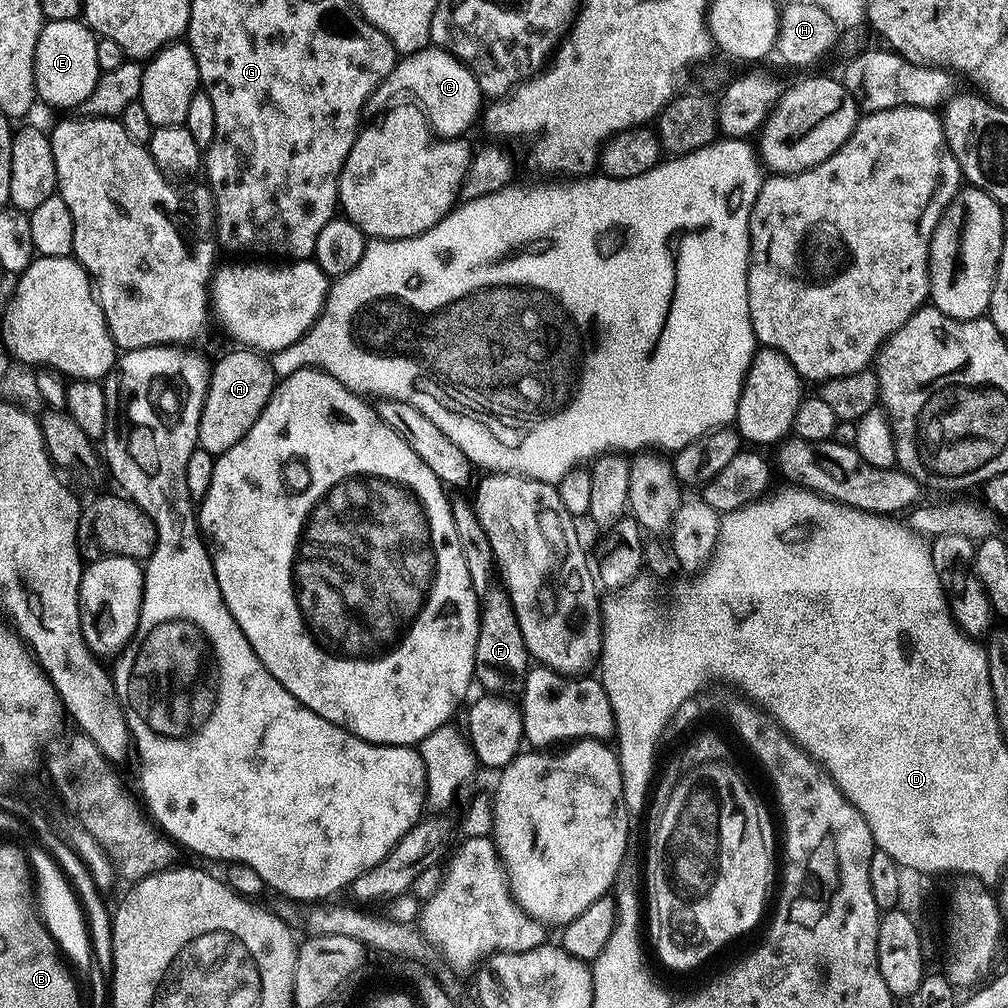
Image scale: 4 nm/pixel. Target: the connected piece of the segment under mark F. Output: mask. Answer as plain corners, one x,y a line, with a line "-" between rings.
489,587
481,601
480,626
478,642
475,648
475,679
482,684
485,691
500,692
514,677
521,679
530,666
528,648
522,638
521,627
518,626
517,615
514,614
513,603
505,587

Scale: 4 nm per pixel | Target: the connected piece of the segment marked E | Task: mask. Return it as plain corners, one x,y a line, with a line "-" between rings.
49,20
40,30
36,47
36,94
52,108
79,109
100,77
97,37
80,20

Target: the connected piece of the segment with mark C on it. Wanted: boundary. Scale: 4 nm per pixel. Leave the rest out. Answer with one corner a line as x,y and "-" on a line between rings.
429,46
401,55
392,73
380,84
384,87
384,92
392,92
392,88
408,88
412,96
420,96
420,100
424,100
423,119
428,119
429,126
440,138
463,137
464,131
475,120
477,123
482,112
482,93
474,74
468,65
463,64
446,48

